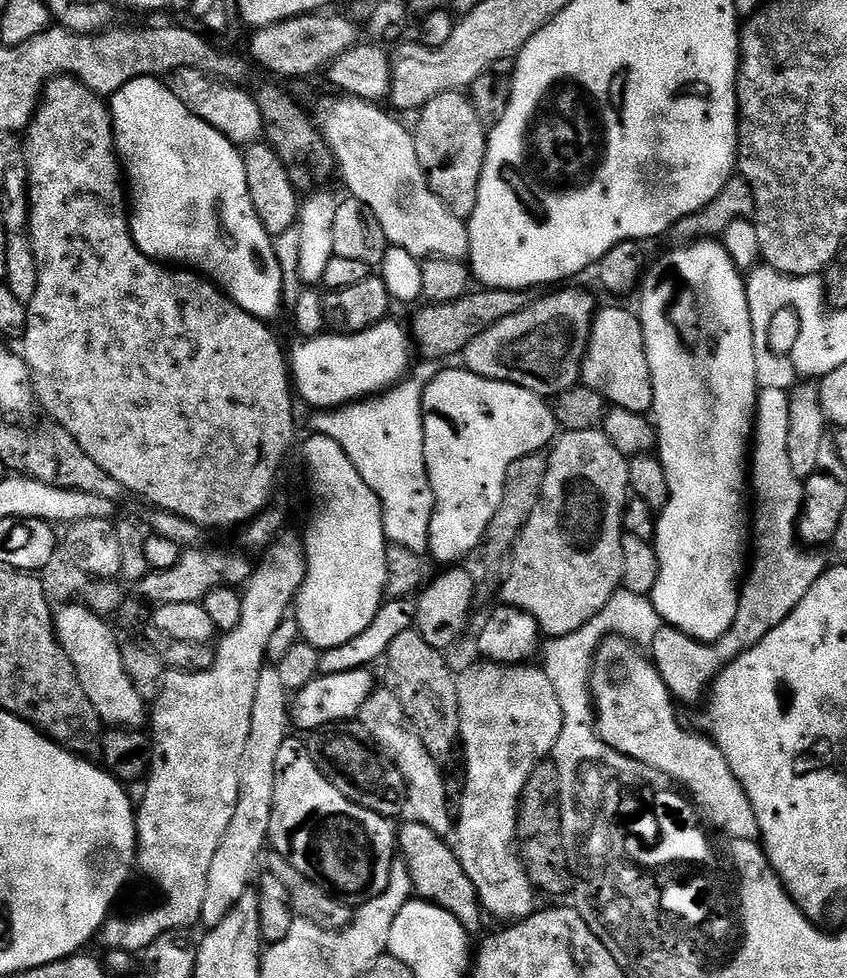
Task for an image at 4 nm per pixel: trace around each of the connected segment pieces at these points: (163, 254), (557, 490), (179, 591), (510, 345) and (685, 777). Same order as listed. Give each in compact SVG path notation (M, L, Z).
M154 76L138 78L134 82L122 86L122 90L118 90L110 98L110 107L112 110L112 128L116 132L116 151L122 161L122 167L127 179L130 181L132 237L138 246L138 250L142 250L142 254L151 256L157 262L167 262L172 266L187 265L189 269L203 274L207 279L219 285L226 295L238 306L242 306L244 310L250 314L254 314L260 320L272 322L272 319L279 314L280 306L282 307L281 292L283 290L283 275L280 273L278 258L275 257L273 237L269 236L268 232L262 226L262 222L254 210L254 202L250 202L250 190L246 186L246 166L244 165L241 149L233 144L231 140L227 140L221 132L214 130L214 126L210 126L202 118L195 116L170 91L167 83L163 79Z
M602 430L564 432L551 445L540 505L512 547L511 557L506 564L508 577L504 580L502 599L505 605L520 608L532 615L545 637L574 634L574 630L586 626L590 618L604 609L615 592L621 591L624 583L622 542L626 535L624 508L630 499L628 461L629 457L620 453Z
M209 546L189 548L170 570L150 571L138 583L139 595L154 604L201 603L210 592L221 586L241 587L251 579L254 564L244 556L231 556L228 552L215 552Z
M568 288L565 292L554 293L553 296L541 295L530 307L522 310L522 314L510 314L510 318L502 318L498 326L490 326L486 334L474 338L474 342L470 342L470 346L462 354L463 363L469 372L479 376L517 384L539 396L555 398L566 389L577 387L581 383L584 355L588 352L592 325L597 316L595 298L580 288Z
M609 636L607 640L601 644L600 649L596 651L596 658L592 661L592 674L590 677L590 687L592 689L592 698L594 701L594 711L596 714L596 731L600 739L607 742L610 748L618 750L622 754L626 754L630 758L634 758L638 762L642 762L647 768L651 768L652 771L660 773L661 777L667 778L668 776L672 780L677 780L680 784L685 784L688 787L687 795L691 797L694 801L695 807L699 808L701 813L707 818L714 818L716 824L721 824L721 832L730 838L738 838L739 836L744 836L748 842L755 841L760 835L760 827L758 826L758 818L754 814L754 806L750 806L750 798L746 794L746 790L738 782L738 778L730 770L730 766L726 762L726 758L722 754L722 750L718 745L714 743L707 735L701 734L699 736L696 732L691 732L690 729L684 728L684 724L680 721L680 716L676 713L676 708L678 709L677 701L672 699L670 690L666 686L666 682L662 682L662 678L658 674L656 665L652 663L651 659L647 655L644 656L640 652L641 649L637 647L633 641L629 640L626 636Z

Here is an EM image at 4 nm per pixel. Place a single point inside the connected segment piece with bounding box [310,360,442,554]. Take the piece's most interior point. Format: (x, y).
(383, 435)

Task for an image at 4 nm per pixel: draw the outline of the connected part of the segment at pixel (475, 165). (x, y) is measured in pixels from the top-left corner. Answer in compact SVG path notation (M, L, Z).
M464 92L438 94L425 108L419 109L420 121L414 127L414 139L418 150L418 162L426 174L428 184L442 198L442 202L462 221L467 221L478 206L478 186L482 178L486 154L488 153L489 129L478 118L471 99Z

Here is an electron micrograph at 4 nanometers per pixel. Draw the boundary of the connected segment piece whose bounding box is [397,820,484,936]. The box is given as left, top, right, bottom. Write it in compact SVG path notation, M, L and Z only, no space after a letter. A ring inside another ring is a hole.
M417 820L409 821L403 827L399 827L397 843L404 862L411 870L413 893L419 899L430 901L454 914L469 935L476 936L482 928L483 905L477 888L470 881L469 875L462 870L461 860L457 858L455 849L425 824Z

